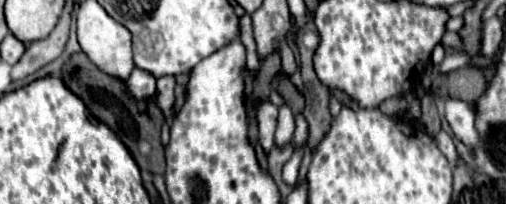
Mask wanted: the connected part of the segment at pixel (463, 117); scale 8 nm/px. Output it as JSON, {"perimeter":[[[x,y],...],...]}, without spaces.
{"perimeter":[[[446,98],[444,116],[454,130],[454,134],[468,146],[478,146],[478,132],[474,128],[474,108],[456,98]]]}

